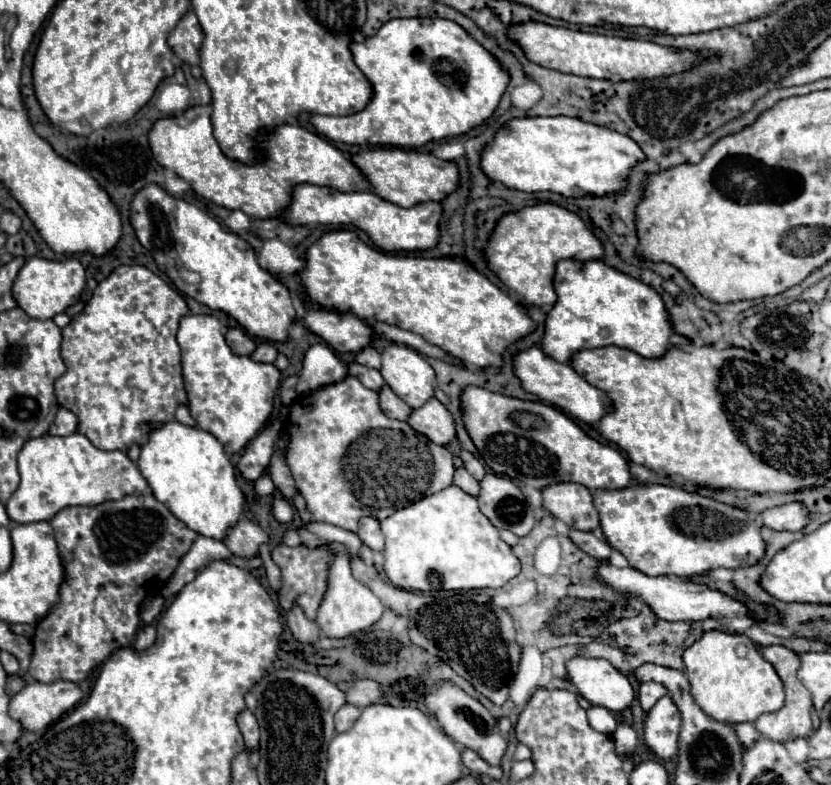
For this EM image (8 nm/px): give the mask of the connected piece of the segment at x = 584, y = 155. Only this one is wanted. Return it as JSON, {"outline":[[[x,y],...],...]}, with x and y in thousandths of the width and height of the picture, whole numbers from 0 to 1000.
{"outline":[[[623,149],[609,154],[609,159],[594,172],[594,180],[585,185],[585,195],[580,195],[580,215],[585,215],[585,225],[590,225],[590,231],[599,231],[614,241],[633,246],[664,243],[679,251],[703,251],[748,243],[756,215],[770,203],[775,203],[773,190],[758,175],[732,162],[691,149]]]}

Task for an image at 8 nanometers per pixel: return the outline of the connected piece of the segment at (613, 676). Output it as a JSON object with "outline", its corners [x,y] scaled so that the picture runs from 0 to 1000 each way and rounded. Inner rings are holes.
{"outline":[[[691,837],[681,845],[684,865],[712,898],[746,908],[763,896],[763,878],[753,860],[741,855],[729,839]]]}

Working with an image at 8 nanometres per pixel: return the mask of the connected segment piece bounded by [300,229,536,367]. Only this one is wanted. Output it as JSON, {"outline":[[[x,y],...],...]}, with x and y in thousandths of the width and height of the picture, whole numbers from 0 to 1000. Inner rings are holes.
{"outline":[[[409,292],[390,297],[380,310],[368,317],[368,338],[361,345],[361,361],[368,376],[390,394],[404,394],[409,399],[428,399],[440,409],[460,409],[481,419],[508,427],[515,437],[527,439],[549,457],[556,457],[570,468],[604,465],[604,450],[611,437],[638,424],[645,411],[590,355],[578,350],[561,332],[546,332],[539,327],[498,327],[498,325],[472,325],[452,315],[436,310],[428,297]]]}

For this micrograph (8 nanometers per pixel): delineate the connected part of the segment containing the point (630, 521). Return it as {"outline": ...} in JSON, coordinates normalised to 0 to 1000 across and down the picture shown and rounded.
{"outline":[[[758,618],[744,625],[715,625],[715,643],[722,654],[722,669],[732,692],[744,699],[763,725],[777,732],[806,732],[828,738],[864,722],[888,725],[888,720],[910,720],[922,704],[922,692],[915,671],[900,656],[900,651],[823,623],[804,618]]]}

